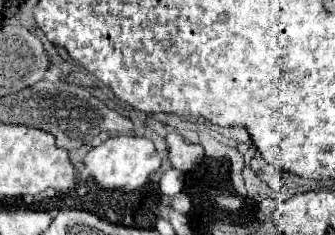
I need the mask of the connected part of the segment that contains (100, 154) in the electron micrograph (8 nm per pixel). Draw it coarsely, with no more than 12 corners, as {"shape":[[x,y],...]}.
{"shape":[[114,136],[86,168],[106,190],[142,188],[160,168],[148,138]]}

